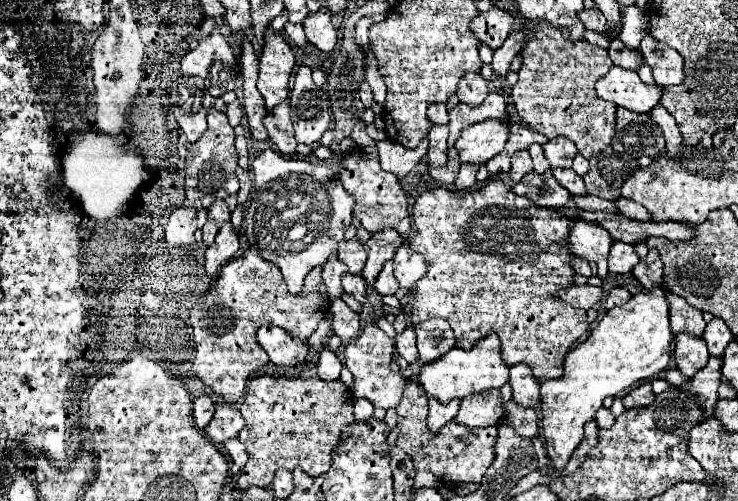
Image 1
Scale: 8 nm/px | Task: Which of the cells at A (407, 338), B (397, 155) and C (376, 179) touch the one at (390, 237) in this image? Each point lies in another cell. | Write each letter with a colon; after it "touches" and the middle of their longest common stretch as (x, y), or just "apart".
A: apart
B: apart
C: touches (393, 229)

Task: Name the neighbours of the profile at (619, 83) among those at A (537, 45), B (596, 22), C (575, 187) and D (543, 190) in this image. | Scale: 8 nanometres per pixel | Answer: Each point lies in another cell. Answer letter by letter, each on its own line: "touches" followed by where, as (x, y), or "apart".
A: touches (596, 91)
B: apart
C: apart
D: apart

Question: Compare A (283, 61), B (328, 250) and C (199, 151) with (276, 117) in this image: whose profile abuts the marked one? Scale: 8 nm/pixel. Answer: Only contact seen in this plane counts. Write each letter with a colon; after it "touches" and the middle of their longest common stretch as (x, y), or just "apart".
A: touches (277, 105)
B: touches (284, 153)
C: apart

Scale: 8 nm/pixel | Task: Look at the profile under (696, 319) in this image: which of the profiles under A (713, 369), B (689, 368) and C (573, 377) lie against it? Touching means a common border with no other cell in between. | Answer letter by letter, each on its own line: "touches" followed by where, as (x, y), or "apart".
A: apart
B: touches (689, 335)
C: touches (669, 313)

